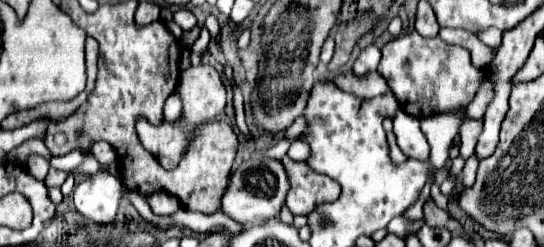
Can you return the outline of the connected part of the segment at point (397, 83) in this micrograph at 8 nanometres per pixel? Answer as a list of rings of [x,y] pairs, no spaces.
[[[415,30],[401,34],[383,46],[383,58],[377,72],[387,80],[387,86],[399,100],[403,112],[407,106],[407,114],[415,118],[465,108],[485,80],[485,70],[471,64],[471,56],[465,48],[445,44],[439,36],[423,38]]]

